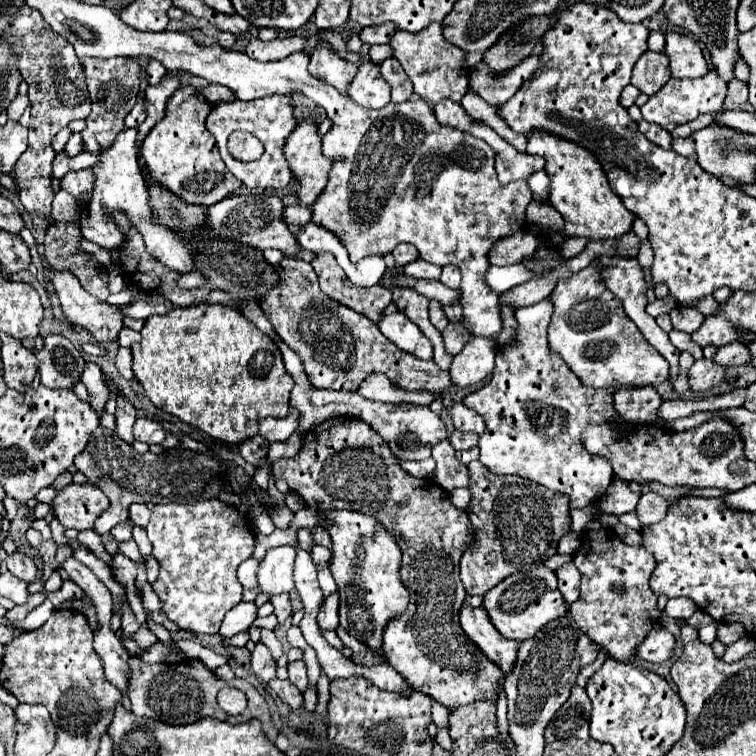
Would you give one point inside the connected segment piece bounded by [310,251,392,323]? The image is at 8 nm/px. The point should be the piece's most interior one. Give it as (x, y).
(370, 301)

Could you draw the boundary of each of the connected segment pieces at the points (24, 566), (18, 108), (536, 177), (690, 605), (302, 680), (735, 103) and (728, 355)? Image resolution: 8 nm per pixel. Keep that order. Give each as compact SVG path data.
M18 549L12 555L6 557L6 565L8 565L8 571L12 575L16 575L18 579L22 579L22 581L32 583L32 579L36 577L34 561L28 555L24 555L22 551L18 551Z
M18 94L7 108L7 115L10 120L19 121L25 109L29 105L29 98L27 95Z
M538 171L538 173L534 173L534 175L528 179L528 183L530 183L530 189L532 189L536 201L544 201L544 199L548 199L550 177L546 175L546 171Z
M684 597L668 599L668 605L666 605L666 609L664 609L664 613L666 613L668 617L674 617L674 619L688 619L688 617L692 617L696 611L698 611L698 607L694 605L694 601L684 599Z
M294 661L294 663L288 663L288 673L290 673L290 681L300 689L304 691L308 687L308 677L306 677L306 665L304 661Z
M732 79L728 83L728 95L724 101L724 109L738 109L746 101L748 101L748 85L740 79Z
M730 343L730 345L720 347L714 355L714 363L722 365L722 367L734 367L734 365L748 363L746 345L744 343Z

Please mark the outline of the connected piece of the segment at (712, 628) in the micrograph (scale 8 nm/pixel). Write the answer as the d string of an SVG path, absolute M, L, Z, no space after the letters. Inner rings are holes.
M712 621L712 623L708 623L708 625L702 625L702 627L698 629L700 641L702 641L702 643L712 643L712 641L716 639L716 627L718 627L716 621Z

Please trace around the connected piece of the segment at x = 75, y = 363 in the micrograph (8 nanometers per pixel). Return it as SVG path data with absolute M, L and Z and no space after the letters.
M48 335L44 339L44 349L36 351L36 357L38 357L40 381L48 389L72 389L80 381L82 369L84 369L84 363L86 363L82 359L82 353L62 335Z

